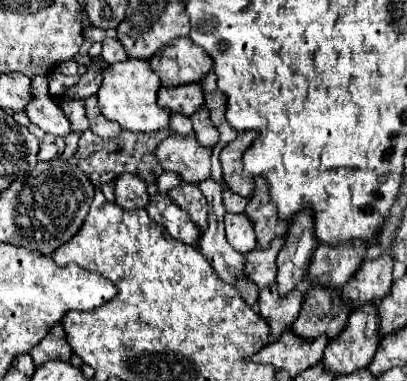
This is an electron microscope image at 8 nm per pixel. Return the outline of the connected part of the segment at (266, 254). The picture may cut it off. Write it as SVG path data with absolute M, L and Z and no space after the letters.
M274 244L268 250L254 248L252 252L246 254L244 272L246 272L248 280L252 280L260 290L274 284L274 280L276 280L276 256L278 256L278 250L280 250L280 244Z

